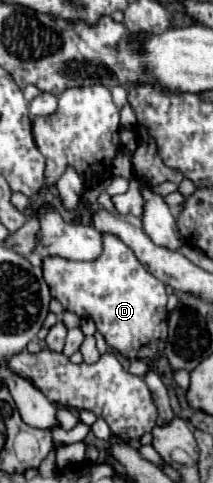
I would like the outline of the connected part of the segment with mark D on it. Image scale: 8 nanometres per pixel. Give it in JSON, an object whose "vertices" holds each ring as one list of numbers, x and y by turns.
{"vertices":[[104,234,102,242,104,252,92,262,56,260,56,256,44,258,44,280,50,294,62,302,64,310,80,318,92,318,106,344,122,356,130,360,156,360,164,352,168,332,166,286,136,260,134,252,122,240]]}

